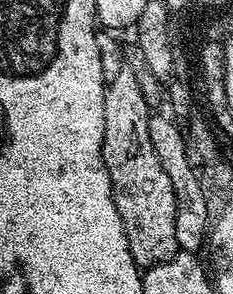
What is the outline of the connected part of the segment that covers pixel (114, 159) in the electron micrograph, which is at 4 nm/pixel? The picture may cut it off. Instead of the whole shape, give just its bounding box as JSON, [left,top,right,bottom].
[102,67,180,271]

